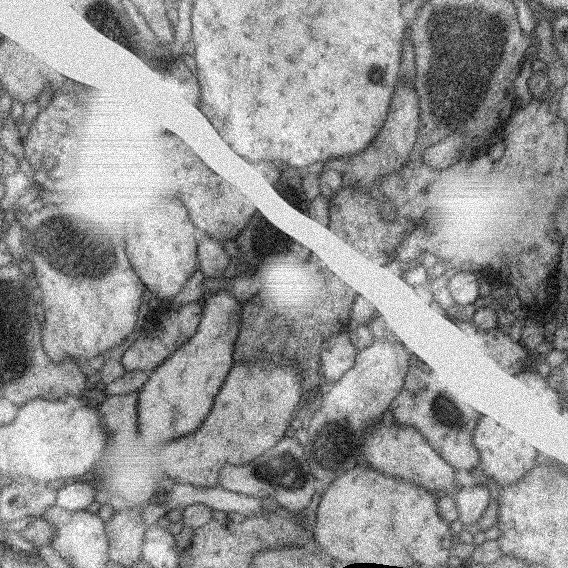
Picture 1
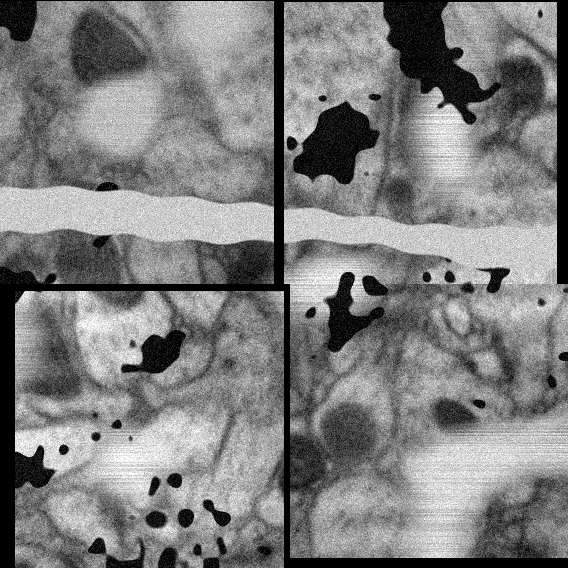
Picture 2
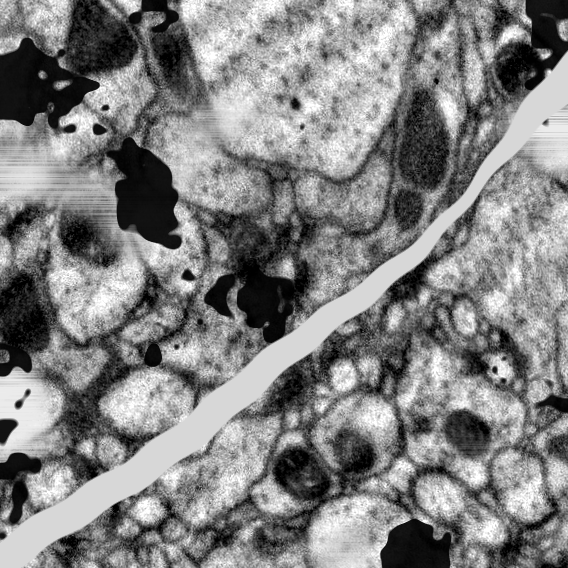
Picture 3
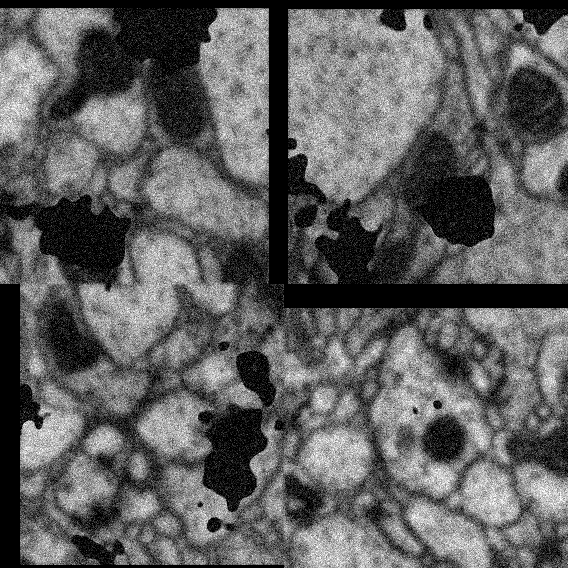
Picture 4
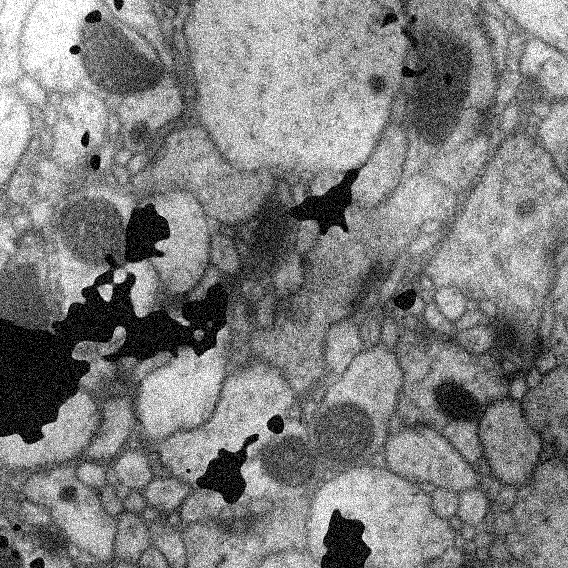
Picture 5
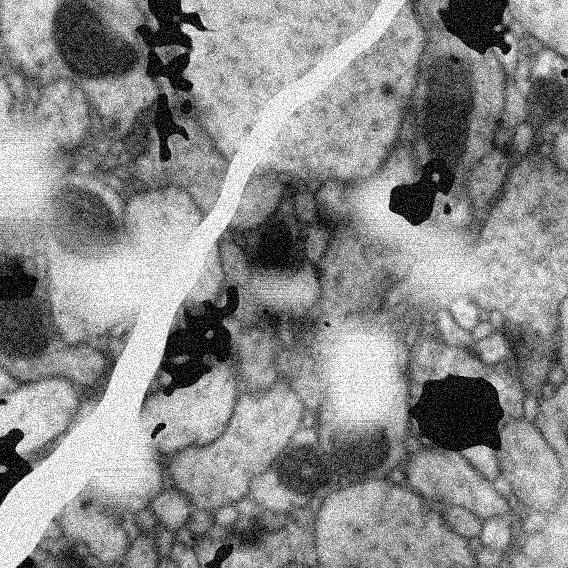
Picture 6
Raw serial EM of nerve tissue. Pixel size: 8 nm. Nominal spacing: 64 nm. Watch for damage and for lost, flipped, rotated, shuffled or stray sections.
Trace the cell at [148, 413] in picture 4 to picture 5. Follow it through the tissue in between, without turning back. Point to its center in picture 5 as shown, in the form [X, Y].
[180, 396]

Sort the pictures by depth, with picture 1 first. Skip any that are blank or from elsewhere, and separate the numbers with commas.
1, 5, 6, 2, 3, 4

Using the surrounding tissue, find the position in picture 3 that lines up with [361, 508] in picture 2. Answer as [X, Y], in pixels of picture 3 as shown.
[368, 526]

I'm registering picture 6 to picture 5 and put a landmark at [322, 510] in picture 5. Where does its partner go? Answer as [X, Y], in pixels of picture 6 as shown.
[333, 518]

